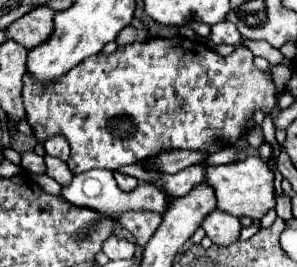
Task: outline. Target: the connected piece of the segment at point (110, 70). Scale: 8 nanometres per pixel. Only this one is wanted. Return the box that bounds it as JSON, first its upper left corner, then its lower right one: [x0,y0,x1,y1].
[23,37,277,175]

